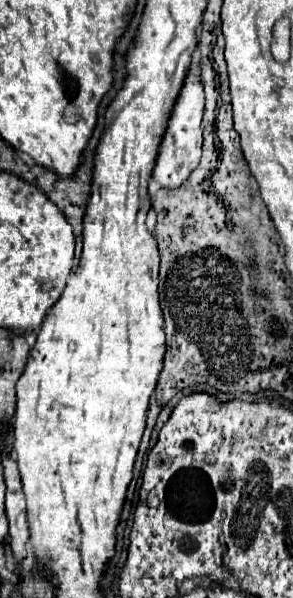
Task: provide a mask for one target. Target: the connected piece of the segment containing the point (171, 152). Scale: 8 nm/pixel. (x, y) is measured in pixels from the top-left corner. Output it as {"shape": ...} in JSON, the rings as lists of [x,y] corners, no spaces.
{"shape":[[[194,64],[184,80],[182,94],[176,100],[176,106],[168,122],[168,130],[160,144],[160,154],[154,168],[154,180],[160,184],[160,188],[166,190],[180,188],[184,182],[188,182],[190,174],[198,168],[202,156],[202,112],[204,112],[204,90],[198,76],[198,64]]]}

